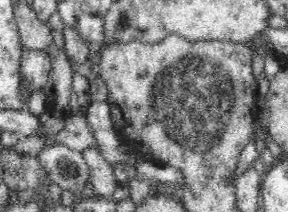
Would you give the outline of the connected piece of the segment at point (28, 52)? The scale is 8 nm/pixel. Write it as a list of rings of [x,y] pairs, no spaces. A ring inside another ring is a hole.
[[[21,48],[18,63],[18,71],[23,71],[29,91],[35,91],[47,85],[47,77],[51,71],[51,59],[48,52],[41,51],[40,48]]]

